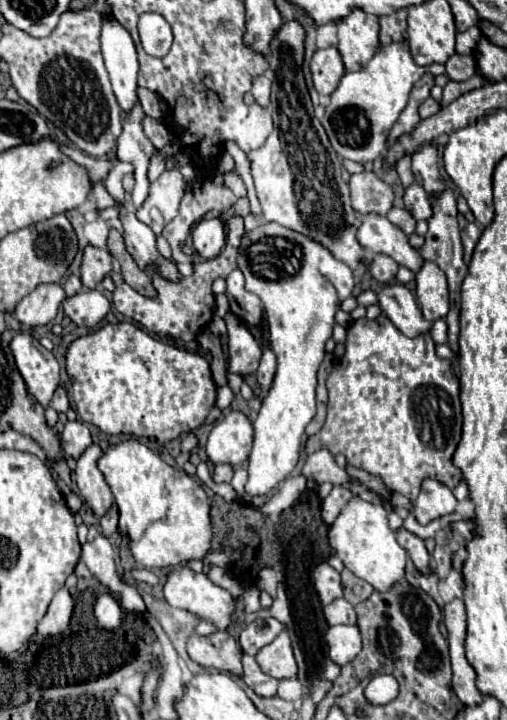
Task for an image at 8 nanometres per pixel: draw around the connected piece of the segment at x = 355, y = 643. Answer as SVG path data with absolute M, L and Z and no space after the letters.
M329 626L325 640L329 644L329 658L339 666L347 664L361 652L361 632L357 626Z

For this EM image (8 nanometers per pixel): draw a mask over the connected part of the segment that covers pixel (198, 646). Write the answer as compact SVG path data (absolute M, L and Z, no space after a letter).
M213 632L209 636L191 634L187 654L203 668L241 676L241 650L229 632Z

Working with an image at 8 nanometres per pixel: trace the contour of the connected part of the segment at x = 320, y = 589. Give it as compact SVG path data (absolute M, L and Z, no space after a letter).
M321 562L321 564L313 566L311 578L313 578L315 592L317 592L317 596L319 596L319 600L321 600L323 604L329 604L329 602L333 602L335 598L343 596L341 576L339 576L339 572L333 570L327 562Z

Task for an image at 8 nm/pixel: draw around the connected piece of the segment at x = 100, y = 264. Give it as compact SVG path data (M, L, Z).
M87 246L81 264L81 280L85 288L97 288L103 278L113 270L113 258L107 250Z

